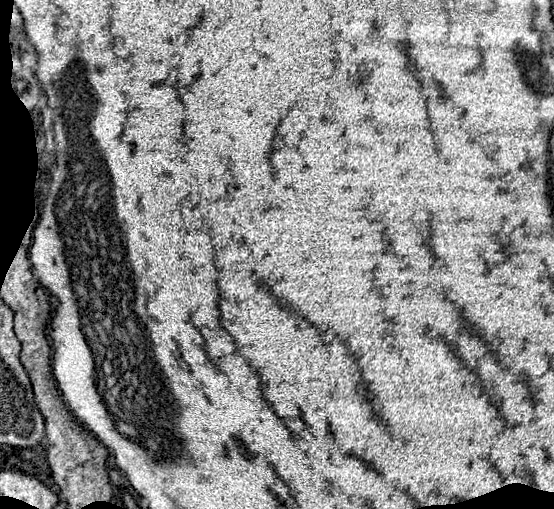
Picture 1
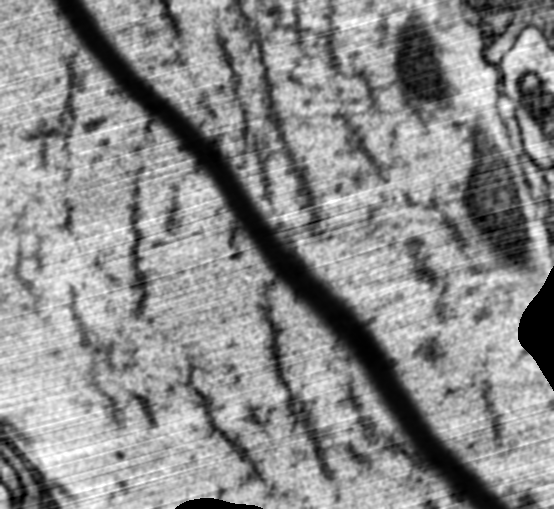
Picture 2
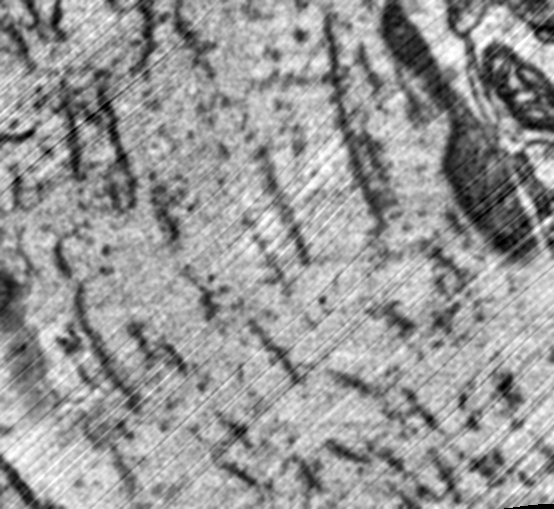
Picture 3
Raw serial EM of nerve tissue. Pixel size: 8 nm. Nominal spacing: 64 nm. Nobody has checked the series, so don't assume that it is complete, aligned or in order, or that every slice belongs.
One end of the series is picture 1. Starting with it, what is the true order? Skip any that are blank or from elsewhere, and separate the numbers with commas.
1, 3, 2

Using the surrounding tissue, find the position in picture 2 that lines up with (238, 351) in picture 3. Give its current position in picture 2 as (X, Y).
(289, 349)

